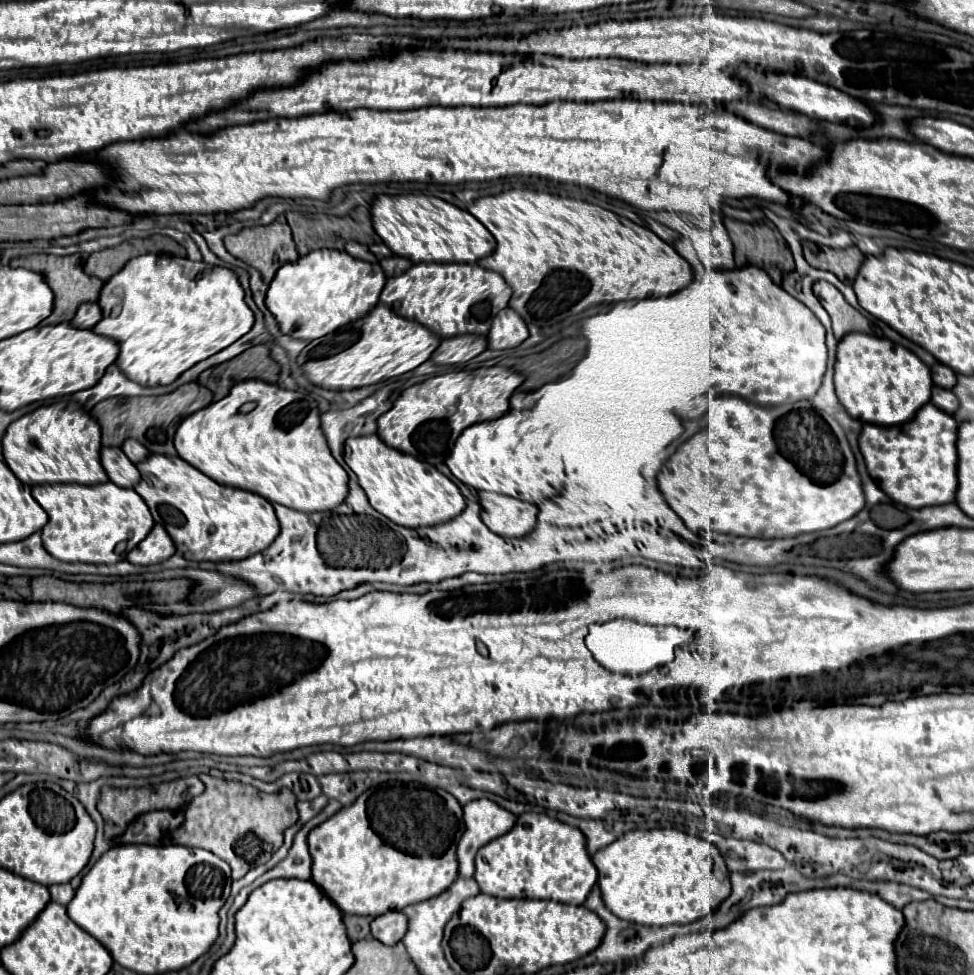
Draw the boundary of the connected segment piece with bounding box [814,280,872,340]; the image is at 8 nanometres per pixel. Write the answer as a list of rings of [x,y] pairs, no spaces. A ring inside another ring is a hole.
[[[816,282],[814,284],[814,296],[822,302],[826,312],[832,318],[832,328],[836,340],[840,340],[848,332],[872,332],[868,318],[864,318],[856,308],[852,308],[844,296],[830,284],[830,282]]]

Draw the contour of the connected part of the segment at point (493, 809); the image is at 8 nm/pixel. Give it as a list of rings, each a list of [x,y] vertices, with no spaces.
[[[488,798],[472,800],[464,808],[464,834],[458,842],[458,876],[460,878],[472,878],[474,874],[474,854],[478,848],[488,844],[490,840],[506,834],[514,822],[516,816],[498,804],[494,804]]]

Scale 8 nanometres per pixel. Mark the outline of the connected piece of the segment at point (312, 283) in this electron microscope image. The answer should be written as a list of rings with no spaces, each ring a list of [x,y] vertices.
[[[312,250],[298,262],[284,264],[266,292],[266,308],[276,318],[280,332],[300,340],[314,340],[368,314],[386,284],[378,264],[362,262],[340,250]]]

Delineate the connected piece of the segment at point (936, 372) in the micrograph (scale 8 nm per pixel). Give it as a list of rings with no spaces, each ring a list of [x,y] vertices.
[[[936,362],[932,366],[932,380],[934,380],[936,386],[942,386],[942,388],[948,388],[950,390],[956,384],[956,372],[952,372],[948,366]]]

